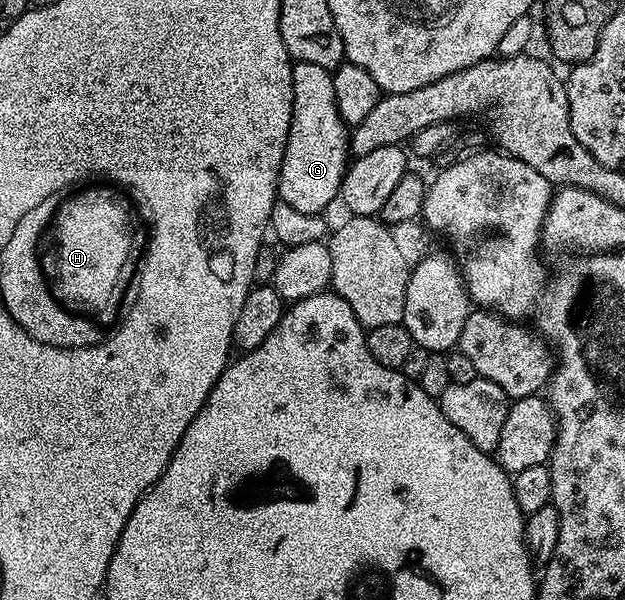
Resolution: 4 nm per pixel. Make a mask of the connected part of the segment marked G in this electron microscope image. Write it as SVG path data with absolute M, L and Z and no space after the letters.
M295 62L291 68L291 123L281 160L277 198L278 201L289 204L289 208L302 214L322 215L323 209L334 198L336 201L340 197L343 189L343 175L347 173L349 165L349 130L341 120L341 112L337 112L333 92L334 79L335 75L332 71L321 68L317 64Z

